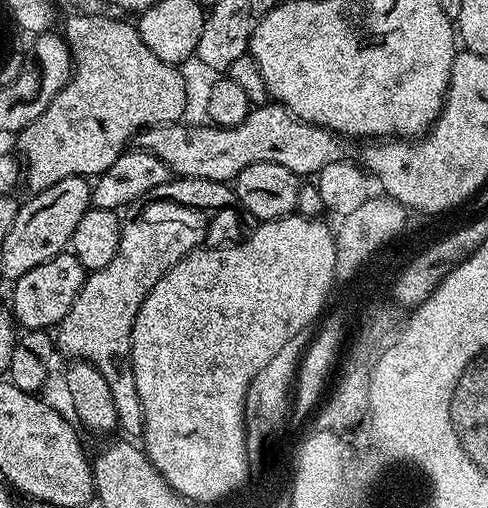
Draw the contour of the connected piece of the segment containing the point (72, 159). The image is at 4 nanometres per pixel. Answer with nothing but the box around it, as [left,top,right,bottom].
[18,16,186,194]

